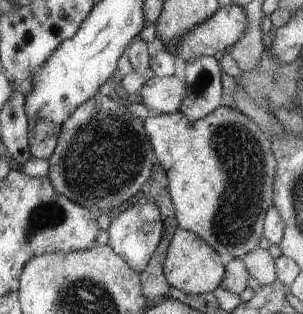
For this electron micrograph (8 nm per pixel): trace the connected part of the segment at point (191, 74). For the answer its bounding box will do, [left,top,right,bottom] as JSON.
[179,56,222,120]

